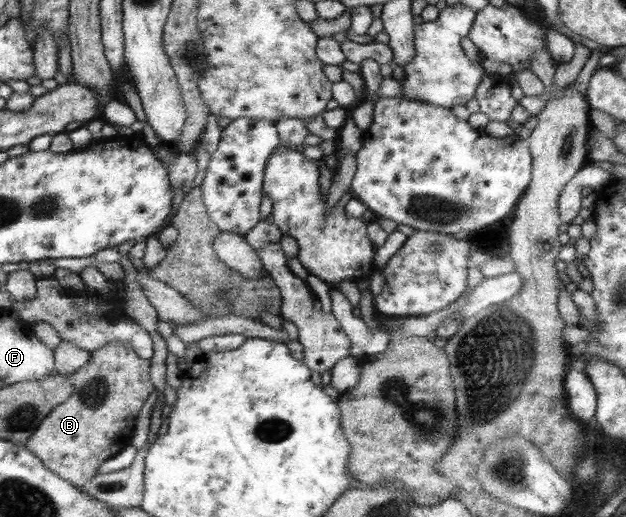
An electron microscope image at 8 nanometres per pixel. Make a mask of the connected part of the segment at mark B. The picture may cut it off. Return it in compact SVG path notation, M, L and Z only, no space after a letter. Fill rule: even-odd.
M110 342L92 351L92 358L69 376L72 394L57 405L24 445L48 467L53 474L72 483L77 489L83 487L96 475L96 470L105 460L115 456L122 448L130 445L134 431L134 418L139 414L147 397L154 392L149 380L149 359L142 359L122 342Z

